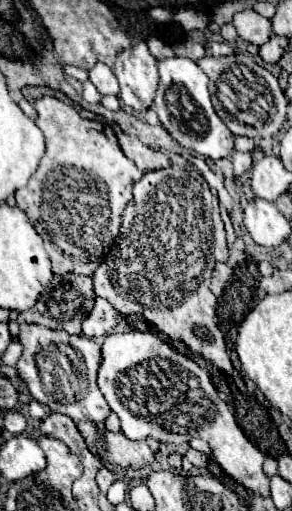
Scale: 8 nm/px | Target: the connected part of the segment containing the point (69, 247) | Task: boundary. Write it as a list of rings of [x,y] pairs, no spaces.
[[[40,97],[34,101],[34,107],[38,111],[36,125],[46,137],[46,153],[26,189],[16,191],[16,203],[44,239],[44,247],[56,275],[92,275],[118,235],[122,211],[132,199],[132,185],[142,177],[142,173],[130,159],[126,159],[110,125],[82,119],[72,105],[66,105],[56,97]]]

